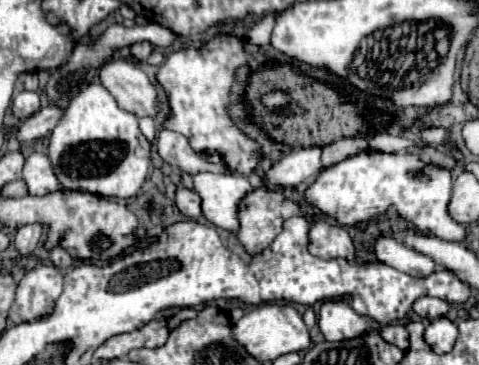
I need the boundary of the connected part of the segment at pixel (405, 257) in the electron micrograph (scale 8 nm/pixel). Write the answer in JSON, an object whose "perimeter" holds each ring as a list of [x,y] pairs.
{"perimeter":[[[390,236],[378,238],[374,252],[380,262],[384,262],[408,276],[414,276],[414,278],[426,278],[436,268],[434,260],[430,256],[424,256],[424,254],[416,252],[414,248],[408,248]]]}

